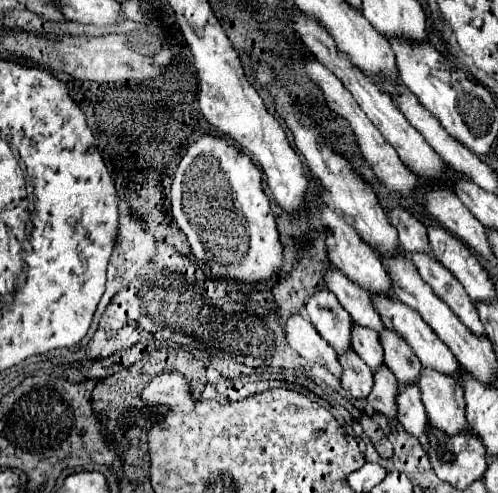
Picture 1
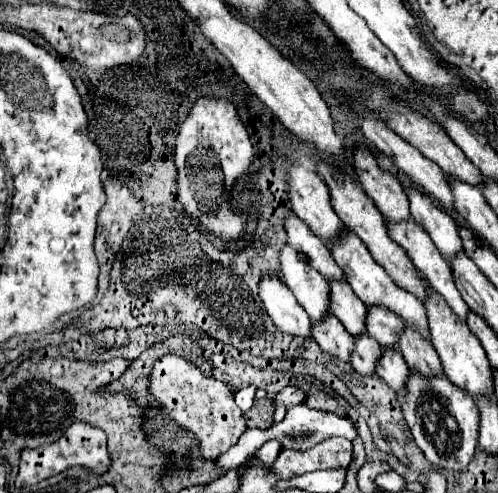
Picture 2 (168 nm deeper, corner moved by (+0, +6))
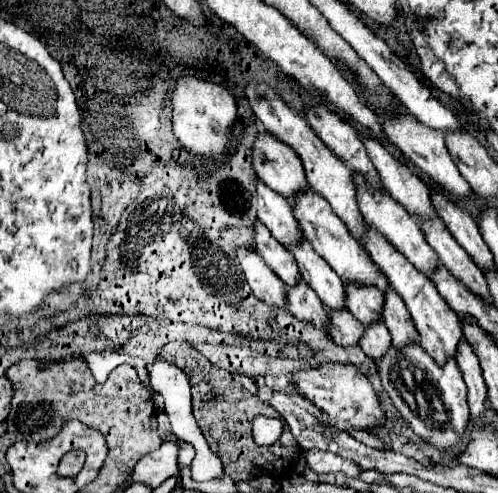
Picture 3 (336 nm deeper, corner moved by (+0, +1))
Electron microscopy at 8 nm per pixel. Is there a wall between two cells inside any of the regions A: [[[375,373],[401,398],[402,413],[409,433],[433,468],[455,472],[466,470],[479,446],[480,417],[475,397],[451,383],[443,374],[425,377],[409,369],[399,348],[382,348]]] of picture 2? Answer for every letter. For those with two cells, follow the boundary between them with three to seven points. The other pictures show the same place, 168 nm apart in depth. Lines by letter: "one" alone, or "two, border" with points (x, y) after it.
A: two, border (409, 369), (404, 382), (404, 392), (401, 397)

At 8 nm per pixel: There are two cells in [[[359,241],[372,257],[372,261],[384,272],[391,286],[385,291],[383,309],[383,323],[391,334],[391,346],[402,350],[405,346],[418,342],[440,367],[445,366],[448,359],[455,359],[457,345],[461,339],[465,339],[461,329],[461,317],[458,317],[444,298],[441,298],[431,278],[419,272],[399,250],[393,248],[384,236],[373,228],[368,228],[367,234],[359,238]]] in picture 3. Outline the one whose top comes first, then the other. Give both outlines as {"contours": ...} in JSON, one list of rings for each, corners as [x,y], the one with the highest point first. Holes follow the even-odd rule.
{"contours":[[[[368,228],[367,234],[363,238],[359,238],[359,241],[372,257],[372,261],[384,272],[392,289],[404,300],[405,306],[412,316],[412,321],[420,333],[418,341],[420,347],[428,352],[428,355],[432,356],[432,359],[440,367],[445,366],[448,359],[455,359],[457,345],[461,339],[465,339],[464,331],[461,329],[461,317],[458,317],[458,314],[450,309],[444,298],[441,298],[431,278],[427,278],[426,275],[419,272],[403,254],[400,254],[399,250],[393,248],[384,236],[381,236],[373,228]]],[[[392,287],[385,291],[383,323],[391,334],[391,346],[397,350],[417,343],[420,339],[420,333],[412,321],[412,316],[406,308],[404,300]]]]}

